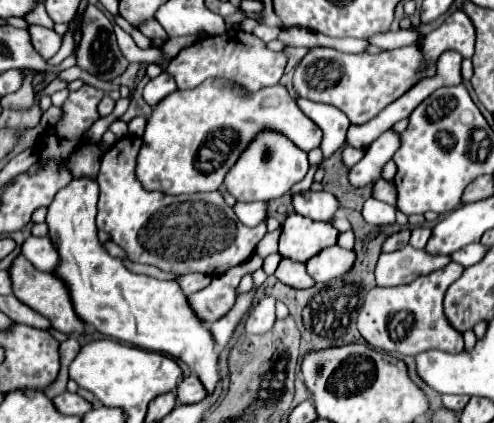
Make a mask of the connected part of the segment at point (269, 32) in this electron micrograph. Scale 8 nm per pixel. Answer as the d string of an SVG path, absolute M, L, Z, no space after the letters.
M256 25L254 27L254 35L260 37L260 39L264 39L264 41L276 39L280 35L280 31L282 31L280 27L268 27L268 25Z

